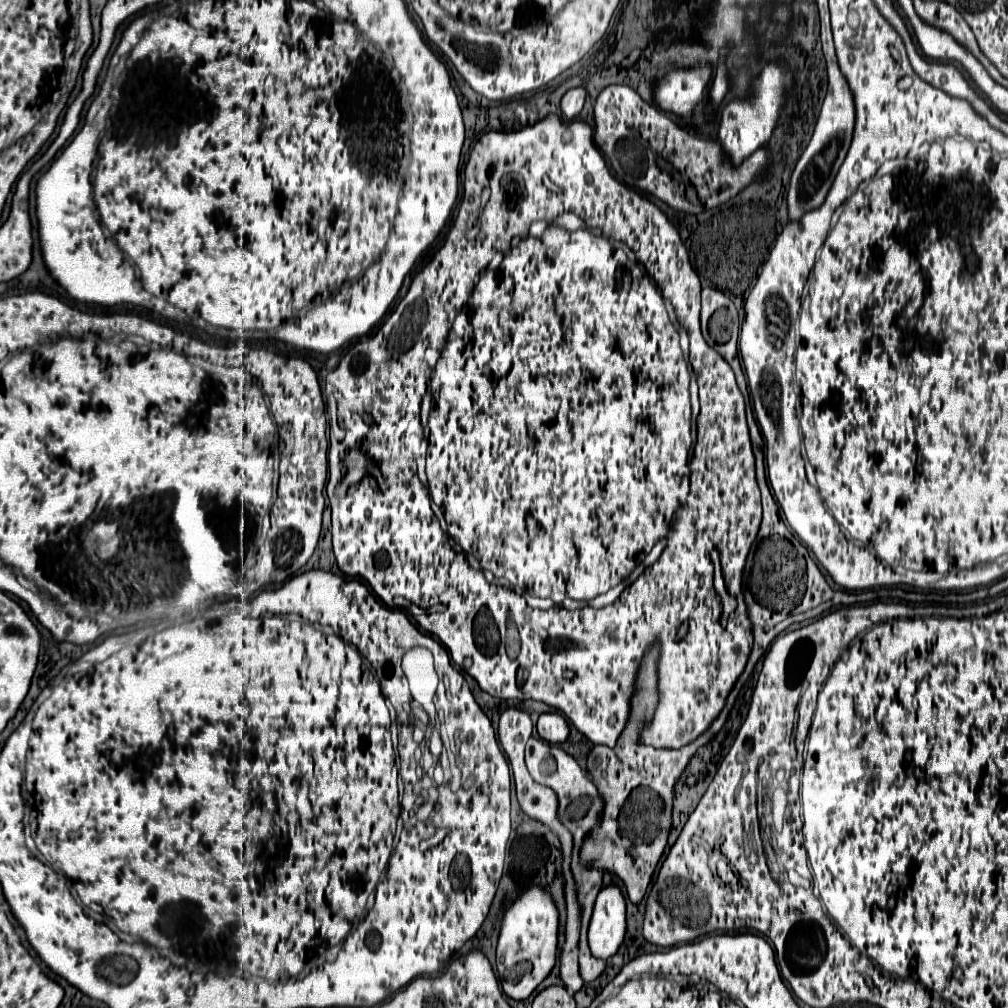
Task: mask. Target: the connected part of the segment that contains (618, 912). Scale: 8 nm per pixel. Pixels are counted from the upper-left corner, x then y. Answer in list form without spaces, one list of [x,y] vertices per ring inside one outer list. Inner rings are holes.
[[[616,886],[600,890],[590,926],[588,926],[588,946],[592,956],[606,960],[616,954],[626,932],[626,902]]]

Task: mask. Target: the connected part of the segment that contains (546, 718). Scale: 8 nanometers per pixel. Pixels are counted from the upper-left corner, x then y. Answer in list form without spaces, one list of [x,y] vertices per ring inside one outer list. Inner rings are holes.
[[[542,714],[536,722],[538,736],[550,744],[560,744],[568,738],[568,724],[560,714]]]

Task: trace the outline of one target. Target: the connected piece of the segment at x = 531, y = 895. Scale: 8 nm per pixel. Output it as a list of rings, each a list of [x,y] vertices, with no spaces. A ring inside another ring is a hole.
[[[532,886],[522,892],[512,908],[504,914],[496,962],[498,978],[506,996],[514,1000],[528,998],[534,988],[550,974],[558,956],[558,912],[542,886]]]

